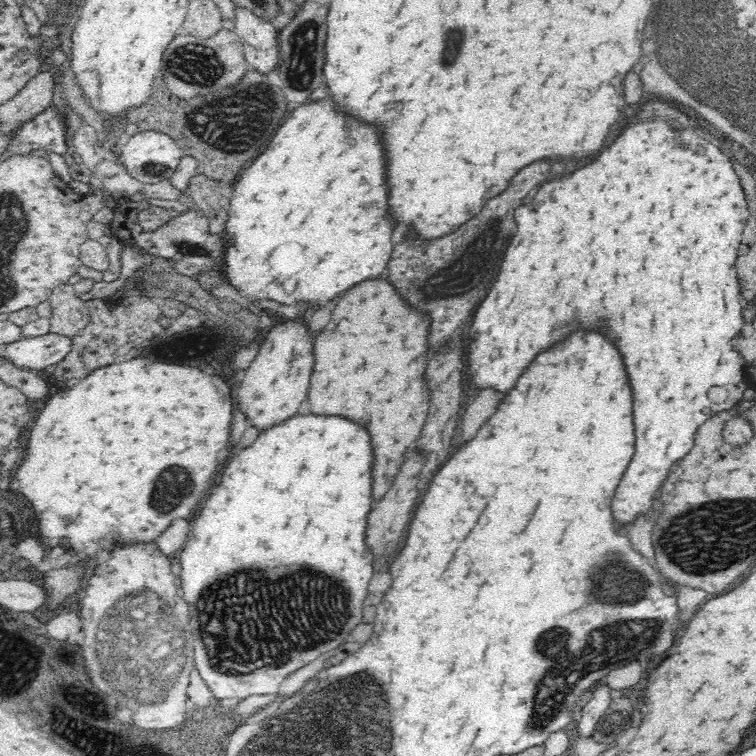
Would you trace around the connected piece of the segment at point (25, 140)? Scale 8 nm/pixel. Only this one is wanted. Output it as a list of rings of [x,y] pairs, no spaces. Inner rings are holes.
[[[48,108],[15,136],[7,153],[44,149],[64,154],[67,149],[64,124],[62,117]]]

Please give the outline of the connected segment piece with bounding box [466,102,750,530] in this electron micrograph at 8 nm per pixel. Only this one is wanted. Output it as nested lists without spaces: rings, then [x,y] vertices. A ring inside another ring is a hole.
[[[648,104],[644,106],[644,112],[640,114],[640,118],[644,116],[652,116],[658,114],[658,122],[646,122],[646,124],[632,124],[630,128],[626,128],[626,132],[604,152],[600,152],[600,156],[586,164],[584,168],[580,168],[578,172],[574,172],[570,178],[562,178],[562,180],[554,180],[550,184],[544,184],[542,188],[538,188],[534,202],[532,204],[524,204],[516,210],[516,228],[518,232],[510,238],[510,244],[506,248],[506,260],[498,270],[498,276],[488,292],[488,296],[480,302],[480,306],[476,308],[474,316],[472,316],[472,324],[470,330],[474,334],[472,342],[468,344],[468,366],[466,366],[466,374],[468,374],[468,384],[474,386],[474,390],[494,390],[500,394],[500,400],[504,400],[510,390],[516,386],[518,378],[526,372],[526,368],[530,368],[530,364],[534,362],[536,356],[556,348],[558,344],[562,344],[564,340],[570,338],[572,332],[600,332],[604,338],[608,338],[618,354],[622,356],[622,364],[624,370],[628,374],[630,380],[630,392],[632,392],[632,410],[634,410],[634,432],[636,432],[636,452],[624,472],[624,476],[620,478],[618,486],[616,486],[616,494],[612,498],[612,516],[614,522],[618,526],[618,530],[628,530],[630,524],[634,524],[638,518],[656,518],[658,512],[662,508],[660,502],[660,488],[664,484],[664,480],[668,478],[670,466],[678,460],[682,460],[694,446],[694,436],[696,430],[714,414],[718,414],[720,410],[728,410],[732,406],[736,406],[741,402],[742,392],[746,388],[746,374],[744,374],[744,366],[746,360],[741,352],[736,352],[732,346],[732,340],[740,334],[744,320],[742,320],[742,304],[740,304],[740,284],[738,284],[738,272],[734,268],[734,262],[738,258],[738,250],[742,244],[742,234],[746,228],[746,220],[750,218],[748,208],[746,208],[746,200],[744,200],[744,192],[742,186],[738,182],[738,176],[732,170],[730,160],[712,144],[700,140],[692,130],[686,132],[676,132],[672,128],[668,128],[662,122],[662,116],[668,118],[678,118],[678,120],[686,120],[688,126],[696,124],[692,122],[692,118],[680,112],[676,112],[676,108],[670,108],[668,104]],[[712,388],[724,388],[728,392],[728,398],[724,402],[712,402],[708,398]]]

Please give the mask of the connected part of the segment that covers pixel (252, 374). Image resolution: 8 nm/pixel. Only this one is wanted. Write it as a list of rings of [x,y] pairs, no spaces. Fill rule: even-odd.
[[[283,320],[265,331],[253,363],[242,373],[242,380],[236,388],[236,406],[254,431],[258,430],[262,435],[298,415],[296,406],[306,400],[304,394],[308,394],[312,364],[310,334],[302,324]]]

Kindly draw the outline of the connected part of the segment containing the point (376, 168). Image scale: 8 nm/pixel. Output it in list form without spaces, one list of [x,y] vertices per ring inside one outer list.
[[[330,102],[300,105],[296,112],[292,112],[290,118],[286,118],[282,122],[278,132],[270,140],[268,148],[248,168],[244,166],[231,184],[234,188],[234,194],[230,200],[230,208],[226,211],[228,212],[226,214],[228,222],[225,222],[225,229],[221,235],[223,239],[223,262],[219,271],[223,281],[234,286],[236,292],[240,296],[244,296],[244,300],[248,304],[260,304],[262,300],[272,300],[272,302],[278,302],[282,306],[304,304],[308,310],[320,310],[326,304],[330,304],[334,298],[344,294],[346,290],[354,288],[356,284],[380,278],[382,272],[386,270],[386,264],[392,256],[392,246],[390,246],[392,224],[388,220],[388,206],[386,206],[382,148],[380,148],[380,142],[376,138],[376,130],[364,128],[362,124],[352,124],[352,120],[342,120],[340,116],[334,114],[334,108]]]

